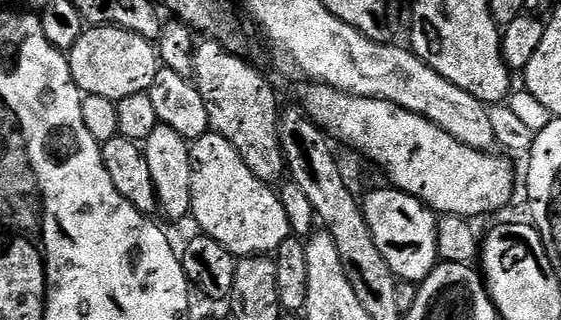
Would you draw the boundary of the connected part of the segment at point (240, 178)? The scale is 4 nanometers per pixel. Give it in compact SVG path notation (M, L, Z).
M208 131L205 136L199 137L191 145L191 212L190 216L195 217L195 221L200 225L202 232L206 236L217 239L217 243L221 243L221 247L225 247L236 258L254 257L256 255L271 255L276 249L281 247L281 243L285 243L285 239L292 236L291 224L289 223L289 215L285 215L285 207L281 203L278 192L268 182L257 179L257 175L253 175L253 171L249 171L247 164L241 159L241 155L233 147L233 143L229 143L229 139L225 139L220 133Z

